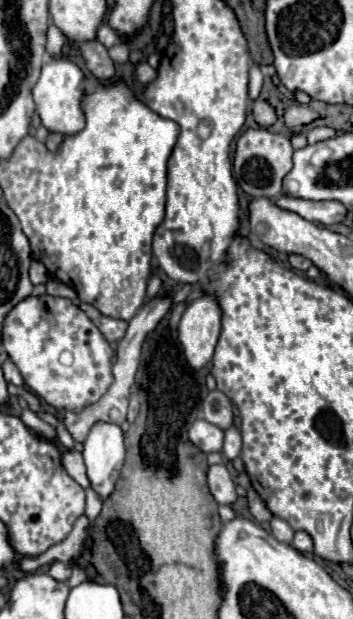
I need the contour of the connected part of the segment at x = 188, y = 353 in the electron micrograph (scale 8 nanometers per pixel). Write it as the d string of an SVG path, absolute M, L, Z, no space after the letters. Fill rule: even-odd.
M212 296L194 300L182 314L178 324L178 342L186 362L200 370L214 354L220 336L220 308Z

